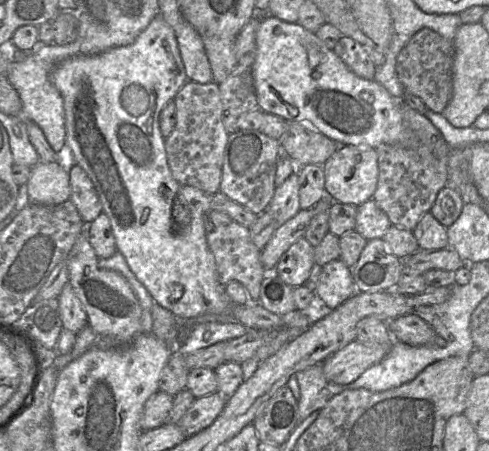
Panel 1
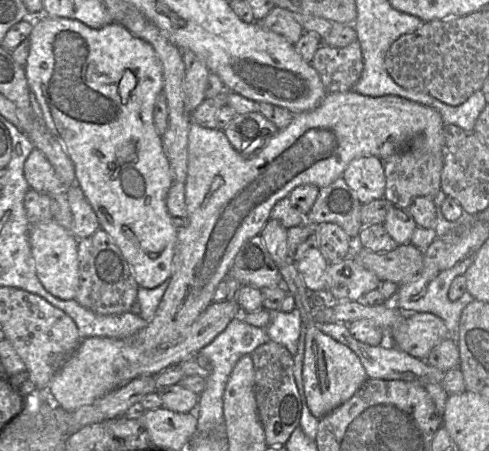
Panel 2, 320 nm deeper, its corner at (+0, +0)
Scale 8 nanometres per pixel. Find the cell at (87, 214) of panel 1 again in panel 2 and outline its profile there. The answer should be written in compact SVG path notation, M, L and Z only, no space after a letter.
M77 184L67 187L66 197L73 215L71 233L74 237L81 240L94 234L100 223L81 188Z

